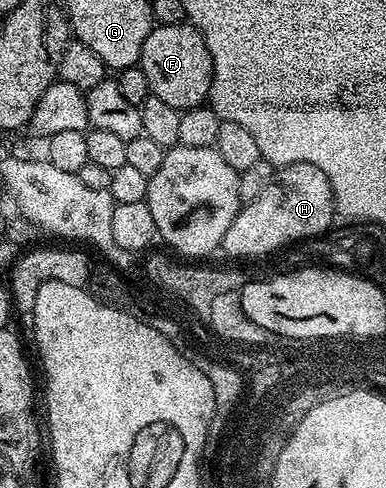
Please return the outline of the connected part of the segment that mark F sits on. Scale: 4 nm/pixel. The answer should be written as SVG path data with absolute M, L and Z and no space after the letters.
M189 21L167 26L155 25L148 40L144 40L142 61L144 76L148 76L148 88L153 97L172 104L177 110L191 110L209 99L212 88L212 56L204 36Z

